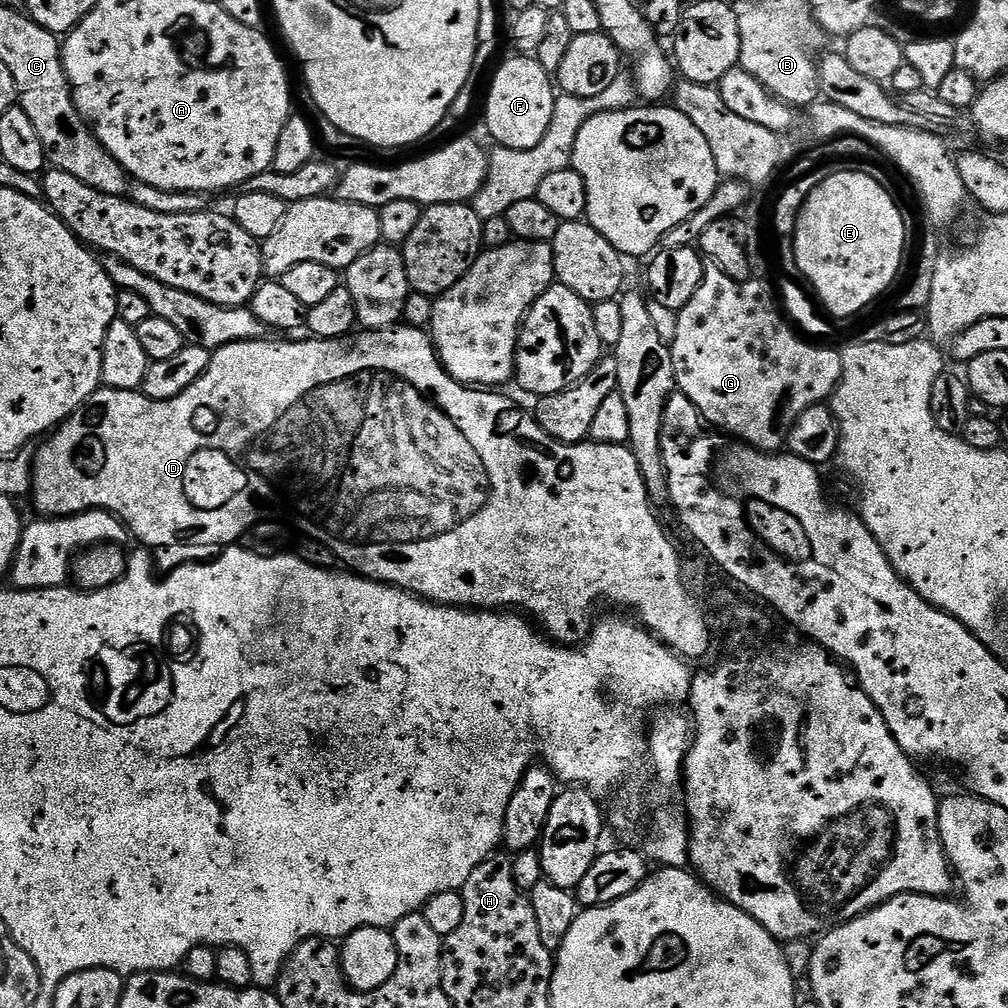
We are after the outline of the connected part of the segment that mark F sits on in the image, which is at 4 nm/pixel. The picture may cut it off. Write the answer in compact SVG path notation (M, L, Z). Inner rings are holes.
M516 54L513 57L513 60L506 61L496 73L491 73L492 85L488 88L488 101L484 104L484 120L488 123L489 134L496 139L495 143L499 147L530 150L538 146L538 142L546 138L546 130L550 130L558 92L554 87L553 77L546 70L542 70L535 58L528 54Z

